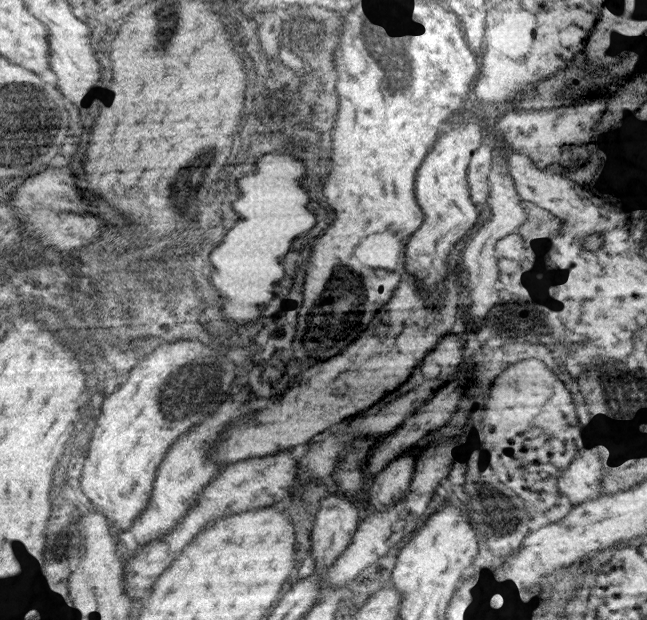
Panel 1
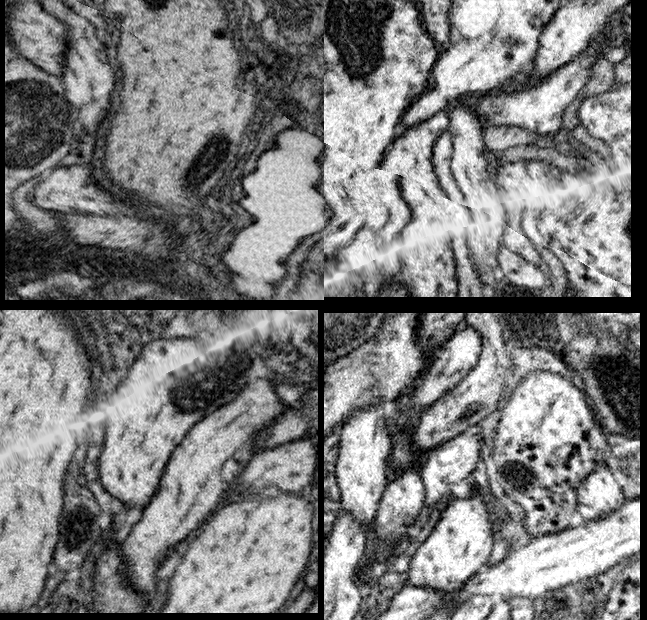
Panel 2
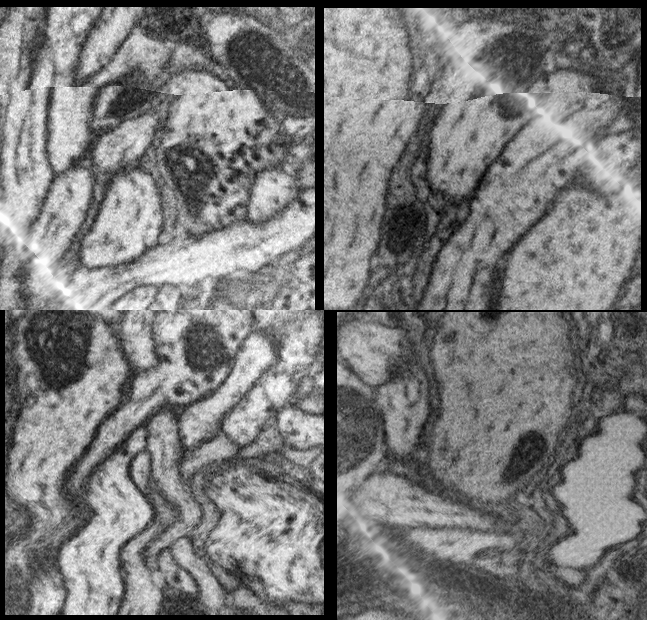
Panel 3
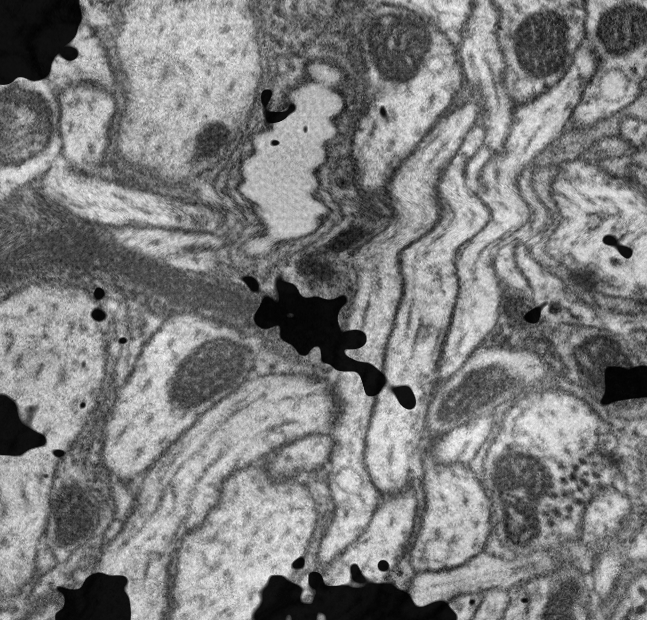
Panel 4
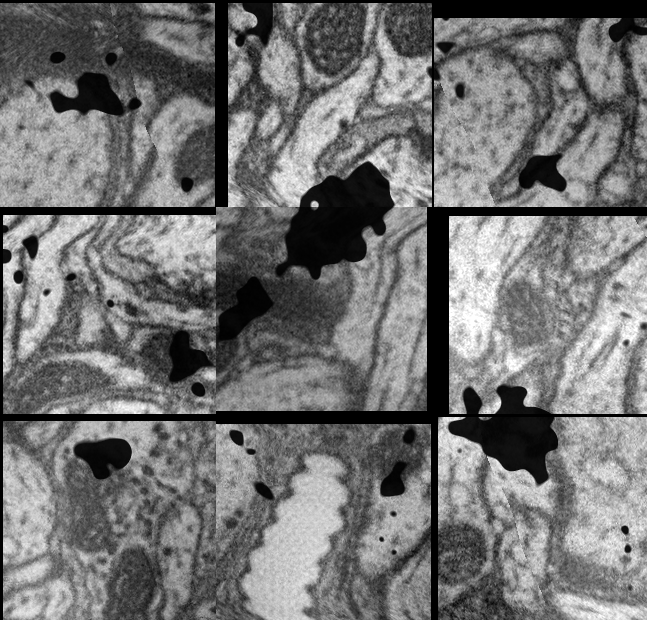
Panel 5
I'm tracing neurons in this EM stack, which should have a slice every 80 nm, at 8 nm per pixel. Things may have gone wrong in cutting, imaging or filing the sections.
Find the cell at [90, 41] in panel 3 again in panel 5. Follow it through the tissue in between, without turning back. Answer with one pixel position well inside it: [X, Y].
[295, 172]

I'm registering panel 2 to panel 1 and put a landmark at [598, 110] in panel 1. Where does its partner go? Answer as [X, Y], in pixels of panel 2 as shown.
[563, 94]

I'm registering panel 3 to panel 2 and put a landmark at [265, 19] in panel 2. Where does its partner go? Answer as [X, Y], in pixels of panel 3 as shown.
[598, 338]

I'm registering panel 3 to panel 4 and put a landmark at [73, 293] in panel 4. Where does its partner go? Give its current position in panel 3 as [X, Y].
[403, 609]

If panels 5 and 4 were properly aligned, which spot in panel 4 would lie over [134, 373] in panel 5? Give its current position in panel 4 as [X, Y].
[567, 375]

